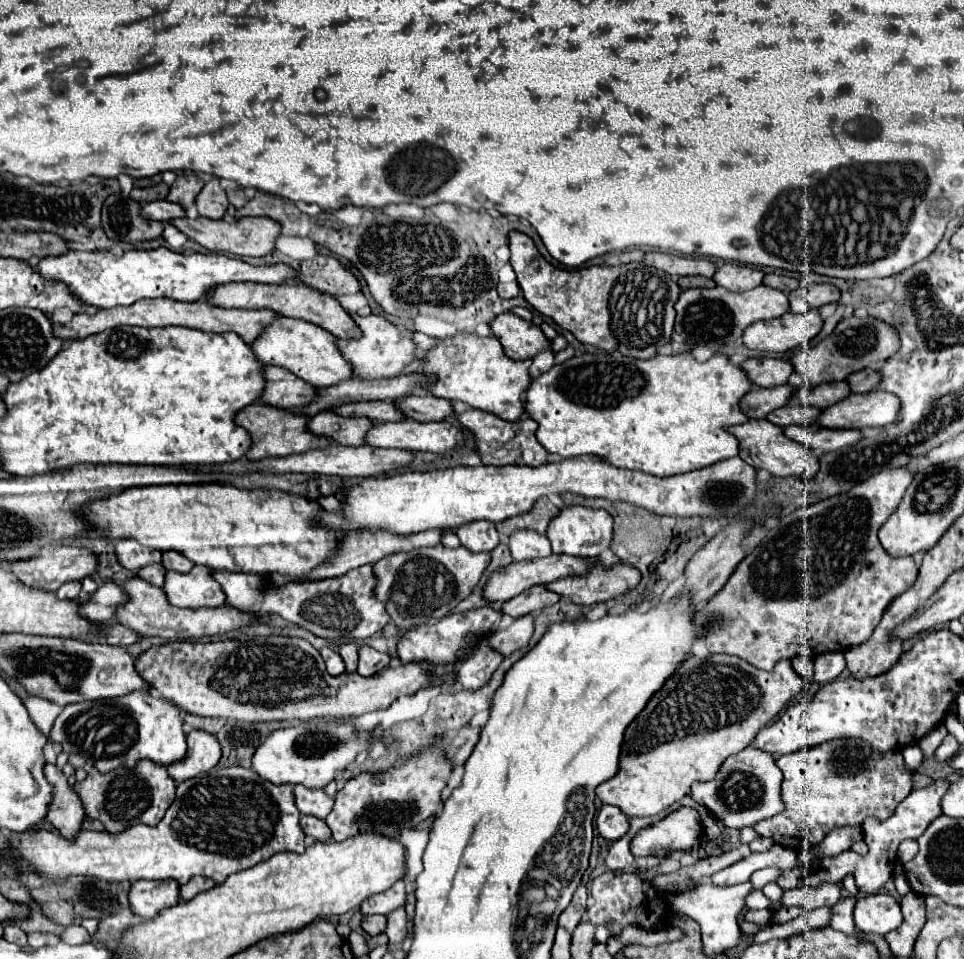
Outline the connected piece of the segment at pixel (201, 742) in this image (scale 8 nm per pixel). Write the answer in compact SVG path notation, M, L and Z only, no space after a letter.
M192 730L188 734L188 752L186 756L168 766L168 774L176 780L188 780L194 778L200 772L208 772L212 770L222 758L222 750L220 750L220 742L216 740L214 734L208 734L204 730Z

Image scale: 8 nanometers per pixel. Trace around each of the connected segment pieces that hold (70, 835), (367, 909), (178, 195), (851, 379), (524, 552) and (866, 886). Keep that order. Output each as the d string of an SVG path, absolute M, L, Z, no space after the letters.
M46 764L44 774L54 786L54 800L46 820L62 834L62 838L72 842L82 830L82 822L86 818L80 796L74 792L74 788L66 782L66 776L54 764Z
M400 880L390 890L374 894L372 898L366 898L360 904L360 910L362 914L384 914L386 916L392 910L404 906L404 902L406 902L406 890L404 890L404 882Z
M194 172L178 174L176 182L170 186L170 194L166 196L166 200L168 202L176 202L184 210L188 210L194 204L194 200L196 200L198 192L202 190L202 186L204 186L204 182L198 180Z
M864 368L856 374L850 374L848 376L848 386L850 386L850 392L858 394L858 392L868 392L868 390L874 390L880 382L880 374L872 368Z
M518 530L510 536L508 548L512 552L514 560L526 560L526 558L544 558L550 556L550 542L546 536L536 534L534 530Z
M946 780L932 782L930 786L926 786L922 790L910 792L908 798L902 800L902 804L896 808L896 812L888 820L866 818L862 828L864 828L864 842L870 848L868 856L862 858L862 856L854 854L854 851L847 850L836 858L822 858L818 864L814 862L814 866L810 866L810 868L794 868L794 870L784 872L784 876L778 880L778 886L782 890L790 890L790 888L804 886L804 884L812 884L812 886L818 886L822 882L838 884L838 882L842 882L844 876L854 874L855 883L860 892L867 895L878 893L880 888L886 884L886 880L892 876L892 862L896 862L896 852L898 852L900 842L906 838L920 838L924 834L924 830L932 824L932 820L942 814L940 798L944 796L946 788L948 788Z

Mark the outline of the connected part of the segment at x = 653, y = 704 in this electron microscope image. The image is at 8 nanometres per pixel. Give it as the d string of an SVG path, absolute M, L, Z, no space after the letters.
M714 654L708 660L690 656L662 686L662 690L652 696L640 716L628 726L620 754L620 770L614 778L602 782L596 788L598 800L602 804L620 808L628 818L664 812L670 804L678 802L690 792L692 782L714 778L722 762L728 756L744 750L754 740L758 730L772 722L774 716L802 692L802 688L804 680L794 670L790 660L780 660L774 670L764 672L748 662L742 662L738 656Z

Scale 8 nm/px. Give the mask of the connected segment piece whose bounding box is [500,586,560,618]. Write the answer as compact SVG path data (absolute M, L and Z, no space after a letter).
M534 586L534 588L528 588L526 592L522 592L520 596L506 600L500 610L512 618L520 618L520 616L526 616L534 610L542 610L546 606L552 606L558 600L560 600L558 594L546 590L544 586Z

